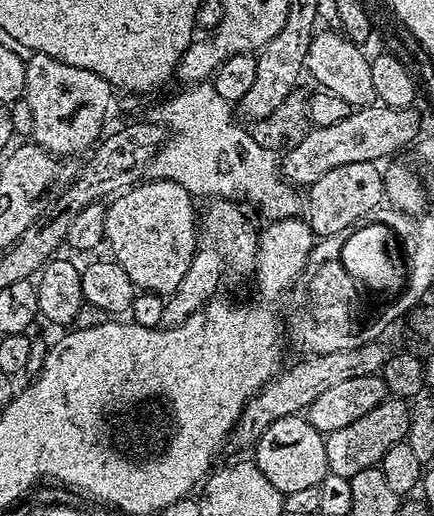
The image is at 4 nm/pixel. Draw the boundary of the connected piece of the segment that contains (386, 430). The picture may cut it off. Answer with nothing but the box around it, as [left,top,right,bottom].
[324,399,409,477]

